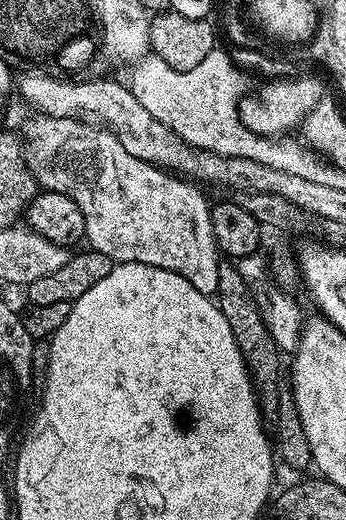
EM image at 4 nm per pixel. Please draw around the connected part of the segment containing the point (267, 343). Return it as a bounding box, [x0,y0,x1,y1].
[215,263,313,471]

